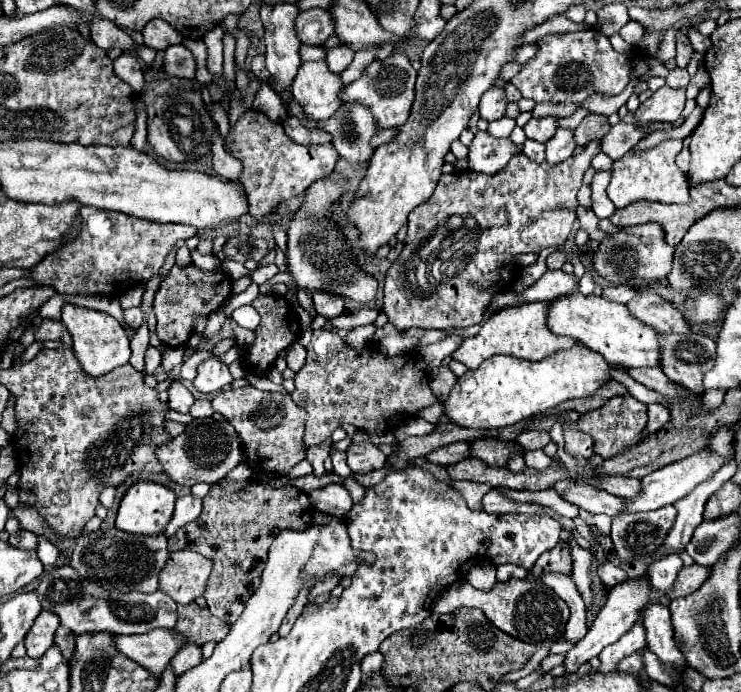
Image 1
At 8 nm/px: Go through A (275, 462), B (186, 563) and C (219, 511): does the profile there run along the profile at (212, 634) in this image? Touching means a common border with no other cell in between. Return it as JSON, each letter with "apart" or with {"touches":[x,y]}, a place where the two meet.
{"A":"apart","B":{"touches":[185,604]},"C":{"touches":[217,616]}}

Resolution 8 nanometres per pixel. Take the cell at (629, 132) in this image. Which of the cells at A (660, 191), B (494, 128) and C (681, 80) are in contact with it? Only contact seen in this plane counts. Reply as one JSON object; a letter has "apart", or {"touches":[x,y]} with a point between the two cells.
{"A":{"touches":[623,155]},"B":"apart","C":"apart"}

